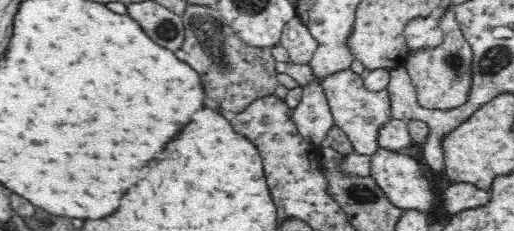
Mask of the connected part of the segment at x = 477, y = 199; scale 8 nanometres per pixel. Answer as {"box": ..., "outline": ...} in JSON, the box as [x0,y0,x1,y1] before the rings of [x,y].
{"box":[444,183,489,215],"outline":[[[454,183],[444,190],[444,206],[452,215],[464,209],[483,205],[488,200],[489,191],[480,189],[472,183]]]}

